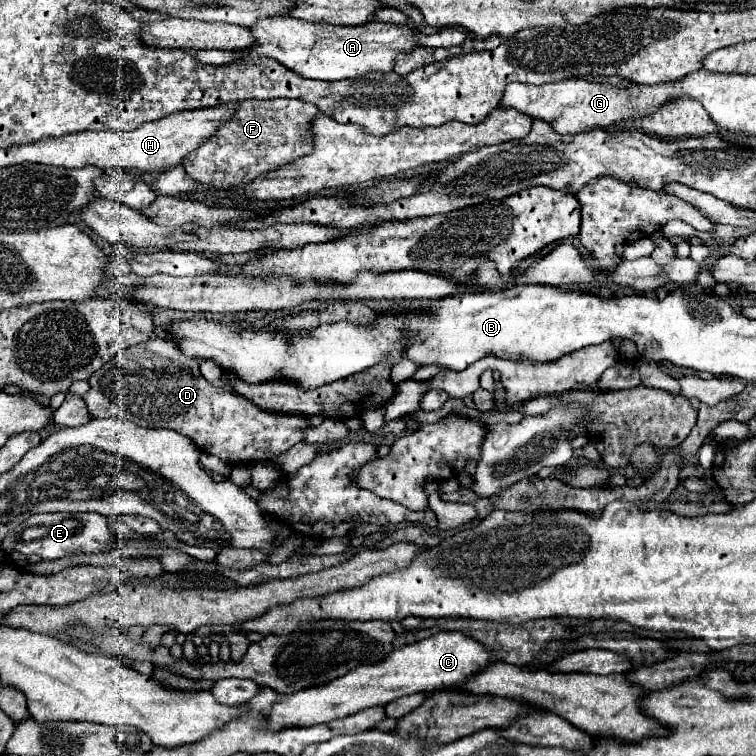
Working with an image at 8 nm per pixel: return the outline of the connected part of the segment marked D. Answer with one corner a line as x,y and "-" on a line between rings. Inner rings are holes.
163,339
151,343
117,353
89,377
91,389
83,399
93,417
127,417
145,427
171,427
229,465
267,461
273,453
279,455
303,441
307,423
301,415
263,411
245,397
207,383
199,373
199,359
183,355
177,343
-
151,343
159,353
149,349

